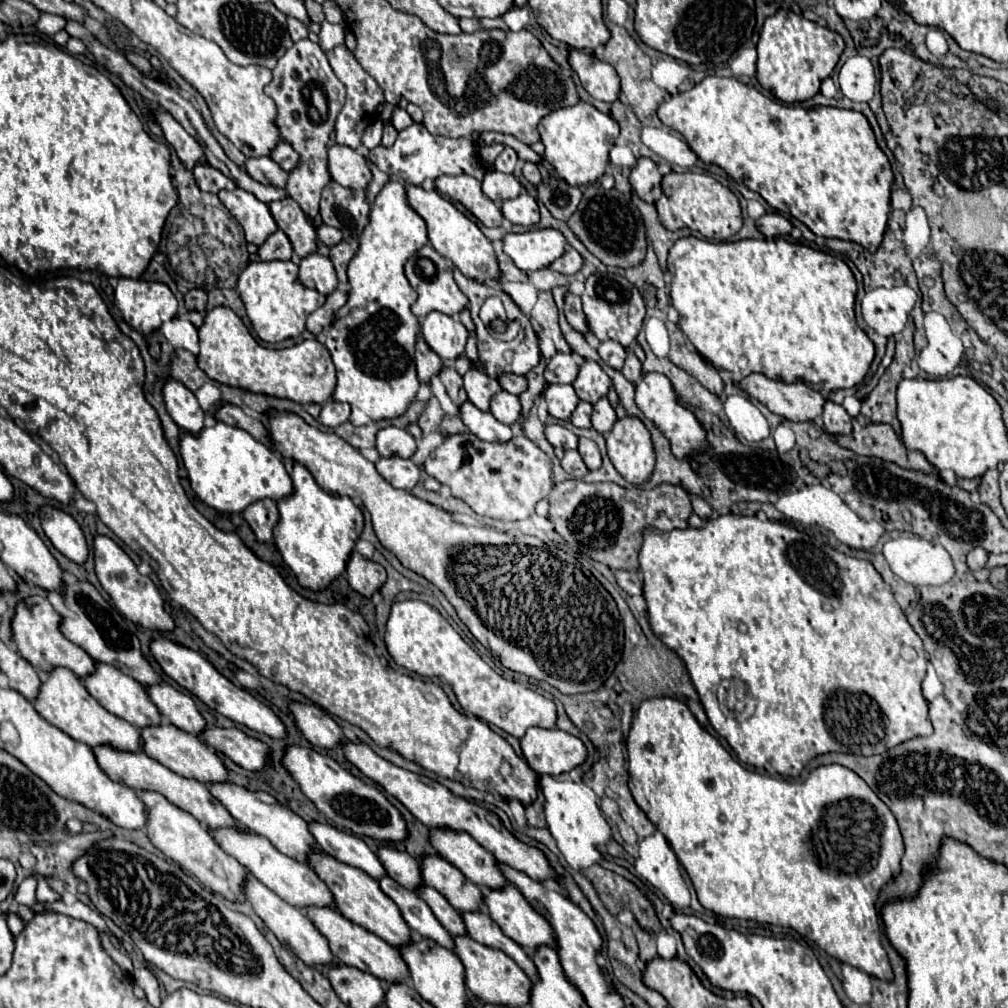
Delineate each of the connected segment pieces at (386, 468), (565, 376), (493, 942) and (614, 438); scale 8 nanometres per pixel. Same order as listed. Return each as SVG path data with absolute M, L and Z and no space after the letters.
M391 456L391 458L379 458L375 462L377 470L385 480L401 490L413 490L413 486L419 482L419 468L409 458Z
M557 352L547 362L543 376L549 384L571 384L577 378L577 372L579 372L579 366L573 362L573 358L569 354Z
M481 910L481 912L467 912L463 914L463 920L467 924L467 932L473 940L489 946L489 948L497 948L501 952L505 952L509 958L513 958L519 968L531 978L531 982L537 982L537 966L533 964L531 956L517 944L513 942L509 936L503 934L503 930L491 920L491 916Z
M637 416L619 418L605 436L607 456L631 484L643 484L655 468L651 434Z

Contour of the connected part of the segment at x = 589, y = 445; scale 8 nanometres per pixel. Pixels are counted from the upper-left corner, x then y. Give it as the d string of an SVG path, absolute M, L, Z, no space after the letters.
M579 438L577 450L579 450L579 454L581 454L581 458L589 470L597 470L601 466L601 454L599 454L599 448L593 440Z

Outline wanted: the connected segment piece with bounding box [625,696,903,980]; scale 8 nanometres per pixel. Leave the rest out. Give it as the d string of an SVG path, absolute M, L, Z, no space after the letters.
M669 696L649 698L639 704L637 712L633 714L629 734L625 738L625 746L627 746L627 764L629 764L629 788L633 792L633 798L649 816L649 820L655 824L655 828L665 836L669 846L673 848L677 860L689 874L693 888L697 892L697 900L701 902L703 908L725 918L745 918L745 920L757 920L757 922L793 928L803 938L813 940L819 948L823 948L829 956L837 958L839 962L847 962L871 976L877 976L879 980L893 980L893 970L879 938L875 900L881 886L895 872L899 872L899 860L903 856L903 838L901 838L893 812L883 804L883 800L879 800L879 796L865 784L865 780L861 780L853 770L841 764L817 766L809 772L805 780L771 778L771 776L747 770L737 760L731 758L731 754L721 746L717 738L713 738L709 732L705 732L699 726L695 716L683 702Z

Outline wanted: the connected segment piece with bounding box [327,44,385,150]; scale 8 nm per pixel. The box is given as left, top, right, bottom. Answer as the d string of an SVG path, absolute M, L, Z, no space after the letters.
M337 46L333 50L327 52L327 58L329 58L329 64L331 68L335 70L337 78L345 84L347 88L347 102L343 106L343 110L339 112L337 116L337 122L335 122L335 132L337 132L337 144L341 146L349 146L353 150L357 150L361 146L361 136L365 132L365 128L379 118L379 106L385 102L383 98L383 88L359 66L359 62L355 60L353 52L347 50L347 46Z

